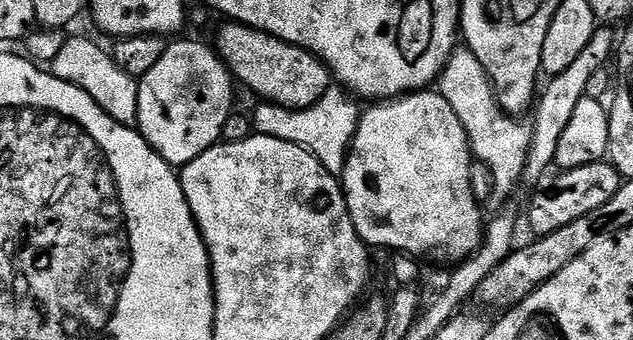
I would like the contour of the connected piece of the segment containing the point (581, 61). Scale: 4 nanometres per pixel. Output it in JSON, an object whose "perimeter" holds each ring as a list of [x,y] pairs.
{"perimeter":[[[596,27],[593,38],[589,38],[589,46],[585,46],[585,50],[581,50],[581,54],[577,54],[575,61],[566,70],[561,70],[561,74],[550,77],[544,88],[542,85],[541,91],[533,104],[535,120],[530,121],[531,141],[523,167],[522,183],[524,185],[535,183],[535,185],[538,185],[552,171],[555,155],[557,154],[557,145],[561,142],[564,130],[569,126],[569,118],[573,118],[573,110],[577,106],[577,102],[581,102],[581,98],[587,95],[589,78],[600,75],[604,71],[603,63],[606,60],[608,63],[616,51],[617,36],[616,33],[614,36],[611,32],[614,31],[610,27]]]}

